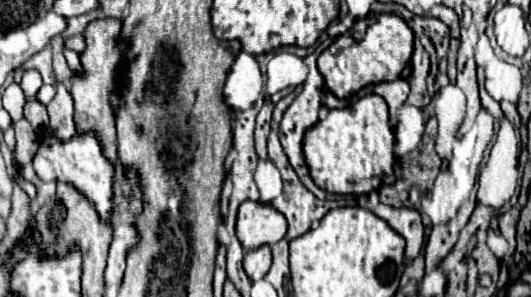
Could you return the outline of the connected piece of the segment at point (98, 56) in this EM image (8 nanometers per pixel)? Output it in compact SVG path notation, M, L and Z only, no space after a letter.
M96 20L86 26L86 50L80 56L84 66L82 78L72 78L70 92L74 98L74 122L76 130L100 130L100 142L104 142L104 154L116 162L116 128L112 122L112 106L108 106L108 86L116 82L116 70L120 70L120 22L118 20Z

